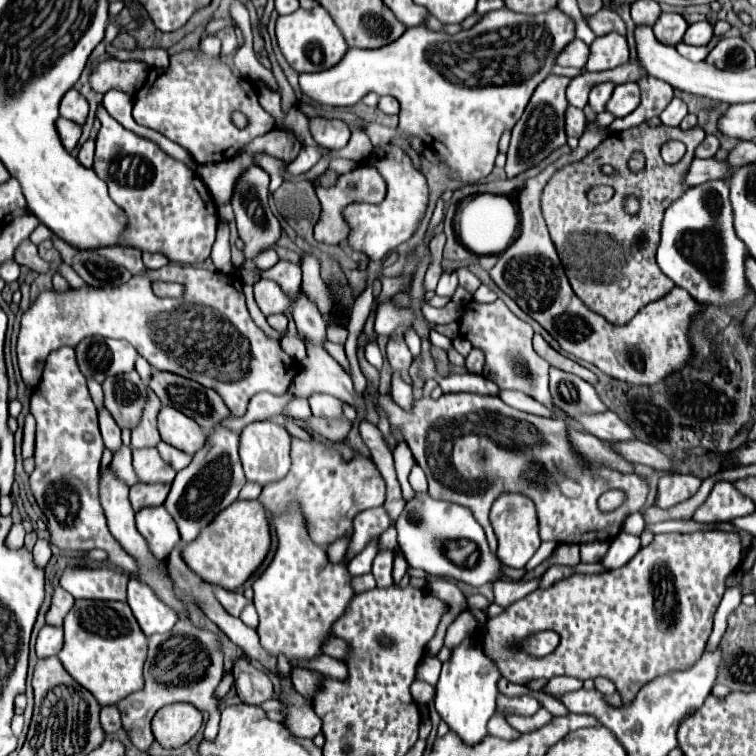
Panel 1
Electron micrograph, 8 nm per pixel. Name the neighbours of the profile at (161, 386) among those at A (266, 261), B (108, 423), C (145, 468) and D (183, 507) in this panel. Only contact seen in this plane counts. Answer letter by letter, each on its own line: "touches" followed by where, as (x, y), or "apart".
A: apart
B: apart
C: apart
D: touches (214, 425)

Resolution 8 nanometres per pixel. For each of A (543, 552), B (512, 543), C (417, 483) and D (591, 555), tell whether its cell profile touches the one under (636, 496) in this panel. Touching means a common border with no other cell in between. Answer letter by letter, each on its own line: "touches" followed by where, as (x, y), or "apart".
A: touches (550, 540)
B: touches (534, 506)
C: touches (424, 472)
D: touches (599, 541)

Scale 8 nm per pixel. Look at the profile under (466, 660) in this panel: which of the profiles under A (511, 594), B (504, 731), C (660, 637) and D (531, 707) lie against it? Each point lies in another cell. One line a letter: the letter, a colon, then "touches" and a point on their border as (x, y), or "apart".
A: apart
B: touches (488, 721)
C: touches (490, 657)
D: touches (496, 703)

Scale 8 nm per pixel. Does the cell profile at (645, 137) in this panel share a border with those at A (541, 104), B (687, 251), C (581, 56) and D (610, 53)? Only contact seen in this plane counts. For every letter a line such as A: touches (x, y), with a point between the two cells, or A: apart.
A: apart
B: touches (660, 240)
C: apart
D: apart

